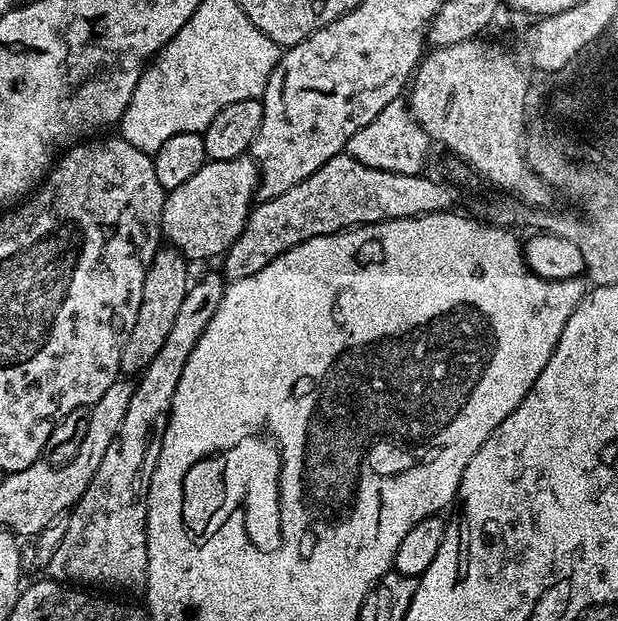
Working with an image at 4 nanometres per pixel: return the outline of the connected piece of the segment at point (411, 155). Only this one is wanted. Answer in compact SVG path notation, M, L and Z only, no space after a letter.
M404 97L391 100L370 124L355 132L348 141L345 152L350 158L358 160L369 168L379 168L380 171L399 172L401 175L415 175L426 168L431 147L431 139L422 126L414 119L409 110L408 101Z

